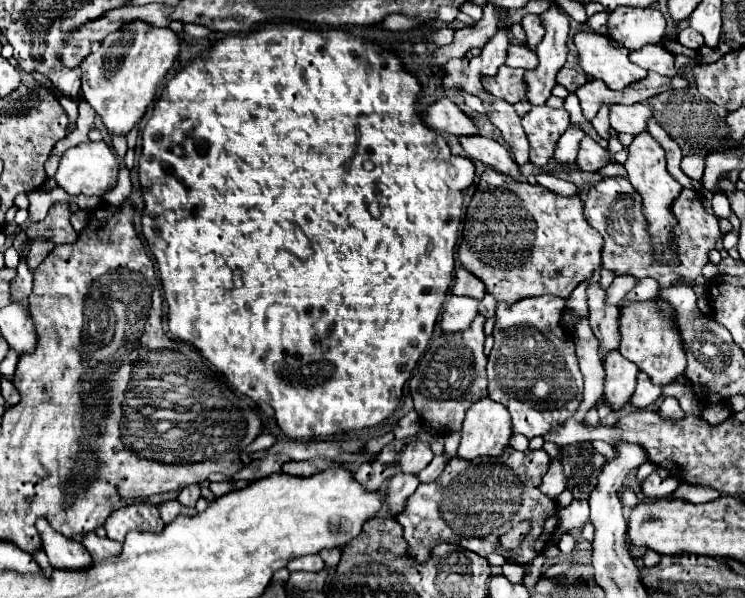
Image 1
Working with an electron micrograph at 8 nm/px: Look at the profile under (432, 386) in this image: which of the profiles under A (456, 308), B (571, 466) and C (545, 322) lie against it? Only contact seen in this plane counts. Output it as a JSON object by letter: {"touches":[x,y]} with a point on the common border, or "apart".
{"A":{"touches":[461,331]},"B":"apart","C":{"touches":[487,376]}}

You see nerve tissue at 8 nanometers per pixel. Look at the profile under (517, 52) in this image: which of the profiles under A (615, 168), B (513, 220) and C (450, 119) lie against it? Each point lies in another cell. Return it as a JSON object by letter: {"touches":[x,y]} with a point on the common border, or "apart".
{"A":"apart","B":"apart","C":"apart"}

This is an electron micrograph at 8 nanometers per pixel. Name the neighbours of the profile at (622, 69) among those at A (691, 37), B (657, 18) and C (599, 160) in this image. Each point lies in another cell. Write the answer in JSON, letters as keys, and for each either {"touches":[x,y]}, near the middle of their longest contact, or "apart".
{"A":"apart","B":{"touches":[615,44]},"C":"apart"}

